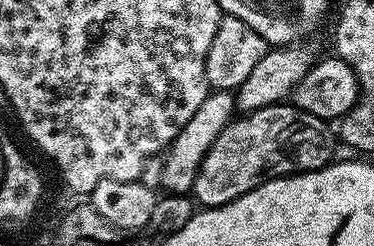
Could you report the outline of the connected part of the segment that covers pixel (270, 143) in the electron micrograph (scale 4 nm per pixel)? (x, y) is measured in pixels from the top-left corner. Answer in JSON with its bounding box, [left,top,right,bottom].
[193,104,336,208]

